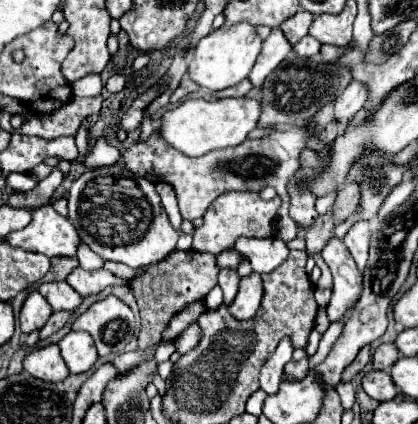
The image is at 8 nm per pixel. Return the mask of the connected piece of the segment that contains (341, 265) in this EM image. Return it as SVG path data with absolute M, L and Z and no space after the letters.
M332 236L320 254L334 276L332 300L326 308L328 318L334 322L346 312L350 304L354 304L360 298L362 276L356 268L356 262L352 260L352 254L348 252L348 248L344 248L342 238Z

